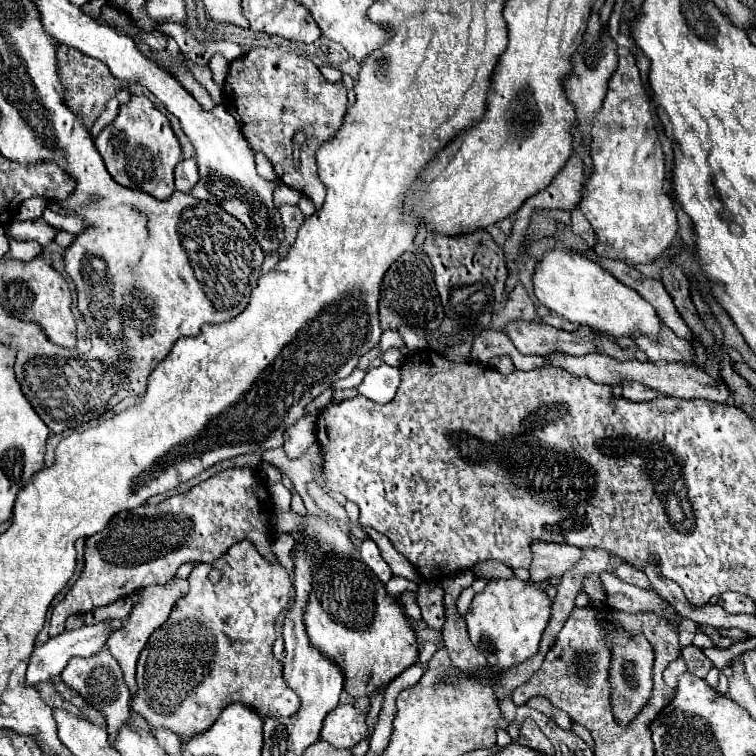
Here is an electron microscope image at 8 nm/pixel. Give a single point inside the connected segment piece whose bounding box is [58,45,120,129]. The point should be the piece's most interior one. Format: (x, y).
(89, 84)

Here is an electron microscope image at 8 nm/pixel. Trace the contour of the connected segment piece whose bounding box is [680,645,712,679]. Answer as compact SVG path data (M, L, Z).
M694 645L682 649L682 655L680 655L680 657L684 659L688 671L690 671L692 675L696 675L696 677L702 677L702 679L704 679L706 673L712 669L712 661L710 661L698 647L694 647Z

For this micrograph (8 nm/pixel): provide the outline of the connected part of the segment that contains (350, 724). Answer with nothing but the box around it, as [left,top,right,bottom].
[320,705,368,747]

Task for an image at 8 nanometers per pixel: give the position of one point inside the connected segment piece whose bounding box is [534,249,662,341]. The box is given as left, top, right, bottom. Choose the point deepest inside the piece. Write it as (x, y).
(571, 286)

